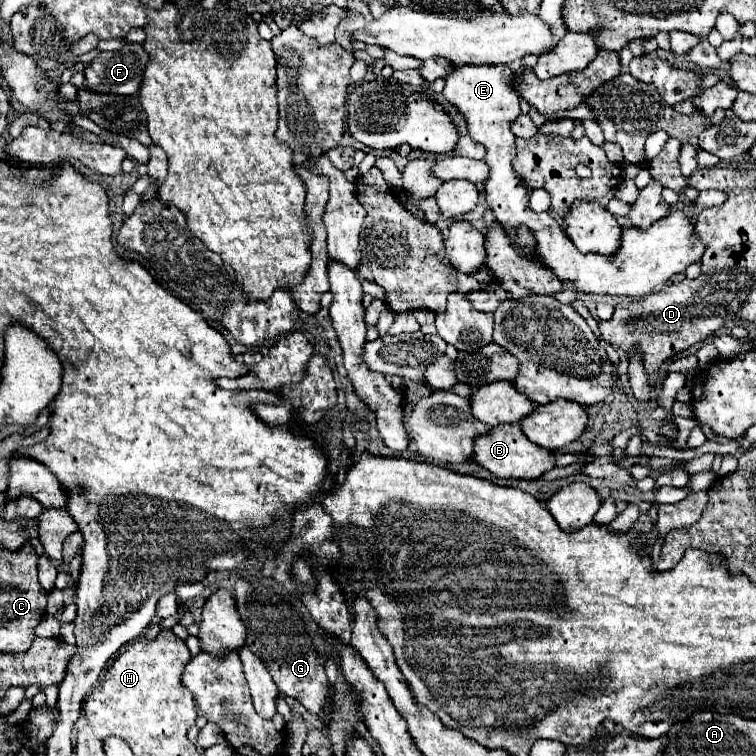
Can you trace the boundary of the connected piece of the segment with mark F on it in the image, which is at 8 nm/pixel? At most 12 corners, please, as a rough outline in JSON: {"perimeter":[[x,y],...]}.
{"perimeter":[[141,44],[101,52],[83,88],[137,94],[147,58]]}

